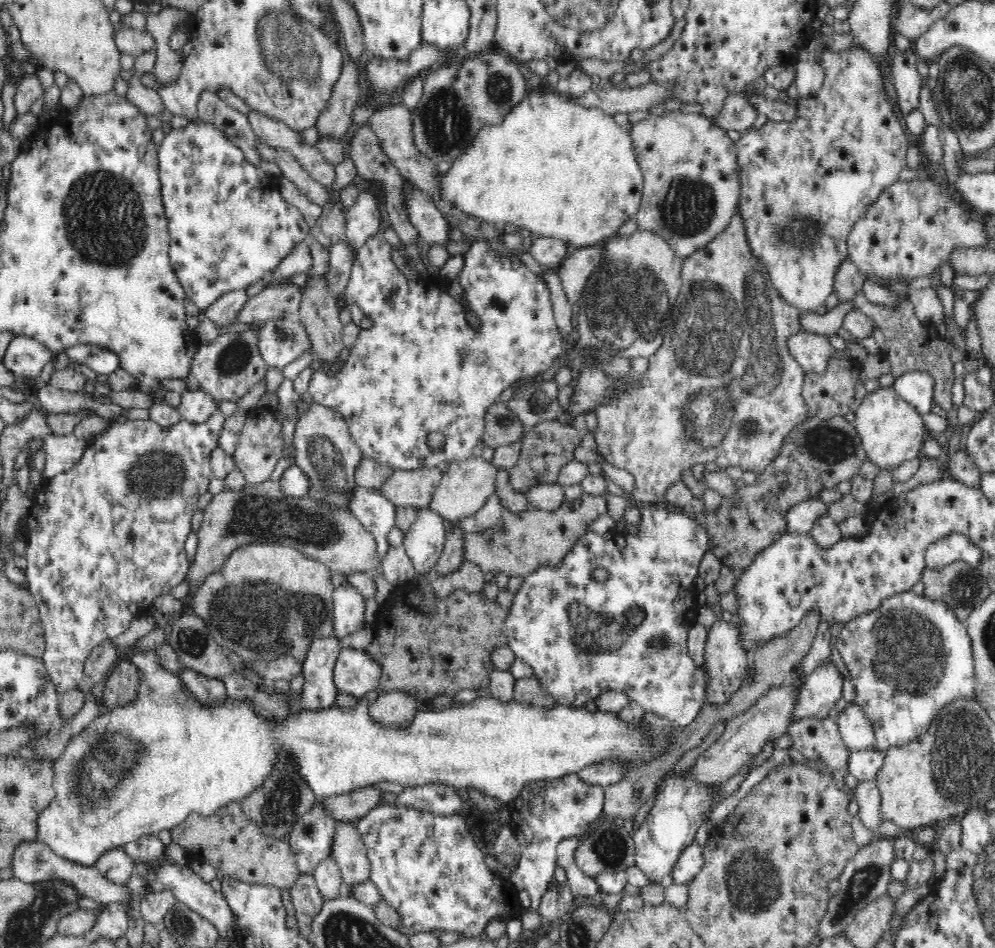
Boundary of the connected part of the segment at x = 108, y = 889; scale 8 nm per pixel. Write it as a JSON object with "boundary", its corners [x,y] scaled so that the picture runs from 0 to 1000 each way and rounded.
{"boundary":[[[40,886],[23,888],[16,892],[12,901],[10,915],[13,924],[26,931],[35,931],[55,926],[62,927],[66,929],[66,931],[70,931],[70,934],[78,940],[78,943],[88,945],[105,956],[113,954],[113,951],[124,951],[126,958],[131,960],[133,942],[131,942],[127,934],[117,932],[107,927],[95,914],[84,915],[68,906],[62,906],[61,903],[58,903],[46,889]]]}

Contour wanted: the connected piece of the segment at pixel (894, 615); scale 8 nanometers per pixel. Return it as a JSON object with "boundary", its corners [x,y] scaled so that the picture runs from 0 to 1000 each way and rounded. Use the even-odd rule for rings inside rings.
{"boundary":[[[917,623],[897,627],[882,641],[865,647],[849,658],[843,666],[840,680],[860,725],[859,741],[876,763],[879,789],[887,794],[892,789],[913,786],[919,778],[925,777],[933,769],[942,749],[959,735],[976,735],[983,739],[975,670],[970,657],[947,634],[939,634],[929,628],[921,629]]]}

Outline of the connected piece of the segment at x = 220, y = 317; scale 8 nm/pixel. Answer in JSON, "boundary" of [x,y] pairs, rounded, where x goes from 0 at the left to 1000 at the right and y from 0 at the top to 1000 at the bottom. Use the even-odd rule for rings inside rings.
{"boundary":[[[247,305],[231,306],[223,310],[219,316],[216,316],[208,326],[206,333],[209,334],[219,346],[229,346],[239,338],[239,329],[243,327],[249,316]]]}

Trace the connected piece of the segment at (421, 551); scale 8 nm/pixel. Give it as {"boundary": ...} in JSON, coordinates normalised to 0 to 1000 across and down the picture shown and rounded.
{"boundary":[[[432,536],[419,539],[419,546],[405,568],[418,605],[429,607],[441,590],[447,575],[449,551]]]}

